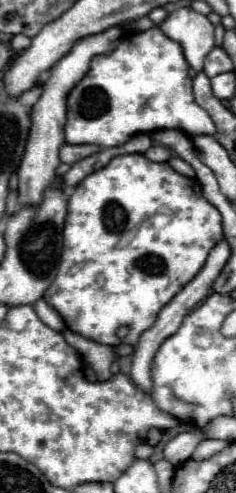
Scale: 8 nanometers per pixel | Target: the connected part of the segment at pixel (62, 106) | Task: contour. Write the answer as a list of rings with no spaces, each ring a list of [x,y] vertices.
[[[109,27],[97,35],[87,35],[81,37],[67,55],[63,55],[51,69],[49,77],[41,85],[41,97],[31,109],[31,129],[29,129],[29,139],[25,145],[25,155],[19,165],[19,203],[39,203],[41,193],[53,183],[55,179],[55,169],[59,167],[59,147],[65,143],[63,127],[67,121],[67,97],[71,89],[87,75],[89,65],[93,57],[97,55],[109,55],[125,35],[125,27]]]

